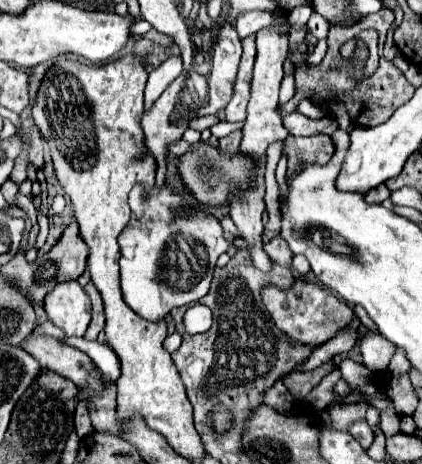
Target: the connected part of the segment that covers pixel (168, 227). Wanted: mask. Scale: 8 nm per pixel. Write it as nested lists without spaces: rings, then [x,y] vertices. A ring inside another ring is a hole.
[[[135,186],[129,194],[129,206],[131,206],[131,220],[125,226],[125,230],[119,236],[119,246],[121,246],[121,292],[123,292],[123,300],[125,304],[137,312],[139,316],[143,316],[145,320],[151,322],[159,322],[163,320],[175,306],[185,306],[185,304],[193,304],[199,302],[207,292],[209,292],[209,284],[211,284],[211,276],[213,276],[213,268],[217,258],[229,250],[229,246],[233,242],[225,240],[223,236],[223,228],[219,224],[219,220],[209,214],[199,210],[201,220],[191,220],[195,218],[195,214],[189,214],[185,210],[185,192],[177,192],[171,190],[169,186],[153,186],[149,192],[143,186]],[[177,234],[183,234],[185,238],[193,238],[195,242],[201,242],[207,248],[209,254],[209,264],[207,264],[207,272],[201,278],[201,282],[197,282],[195,286],[191,286],[189,290],[173,290],[169,286],[165,286],[161,282],[161,258],[163,258],[163,250],[167,246],[167,242],[171,242]]]

